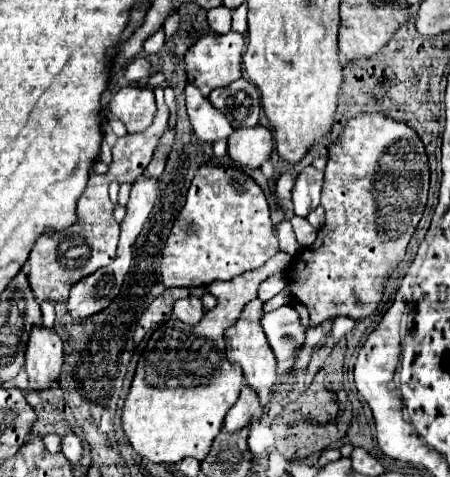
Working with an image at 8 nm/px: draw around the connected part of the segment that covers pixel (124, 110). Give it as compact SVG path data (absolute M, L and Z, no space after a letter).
M122 88L112 96L110 114L120 118L128 132L146 130L156 114L154 92L150 88Z

